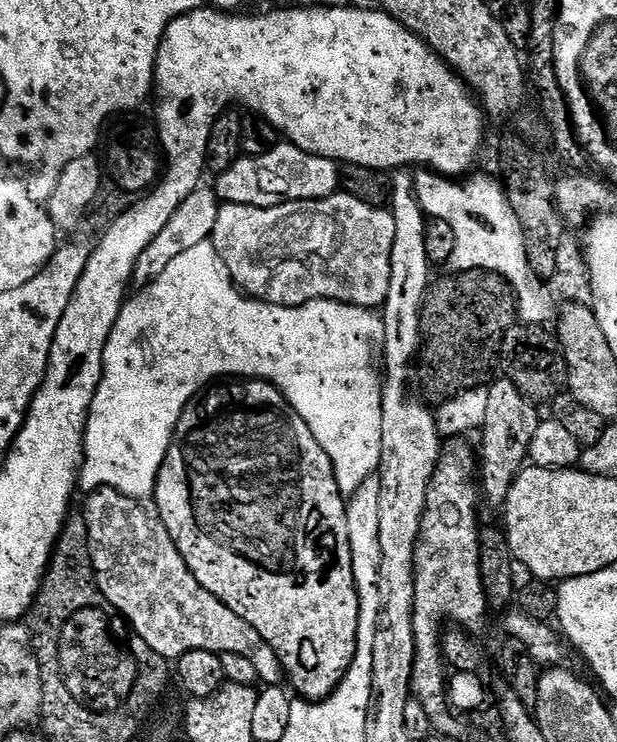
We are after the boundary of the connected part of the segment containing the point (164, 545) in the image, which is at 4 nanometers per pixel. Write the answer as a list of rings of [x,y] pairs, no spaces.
[[[99,488],[85,500],[88,501],[84,504],[82,515],[88,527],[88,549],[96,584],[101,594],[108,599],[109,605],[128,621],[132,631],[142,638],[142,642],[146,642],[146,646],[150,646],[150,650],[169,662],[175,662],[187,652],[196,650],[223,654],[225,657],[241,656],[260,675],[261,685],[280,686],[285,683],[284,668],[280,665],[278,654],[274,654],[262,634],[238,618],[234,610],[214,598],[214,594],[206,591],[200,580],[194,578],[180,556],[178,545],[170,538],[155,503],[124,496],[113,488]]]

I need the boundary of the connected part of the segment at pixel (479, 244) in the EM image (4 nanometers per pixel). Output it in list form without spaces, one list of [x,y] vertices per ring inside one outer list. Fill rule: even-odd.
[[[431,170],[417,171],[414,177],[420,182],[420,191],[416,196],[424,196],[424,204],[432,208],[432,213],[447,217],[449,224],[455,228],[456,250],[452,262],[456,268],[471,267],[473,264],[482,264],[484,268],[494,266],[500,270],[508,270],[508,279],[512,280],[520,272],[519,268],[523,269],[526,264],[523,230],[511,209],[507,194],[500,190],[495,196],[487,178],[476,175],[459,180]],[[475,188],[480,188],[480,192],[472,193]]]

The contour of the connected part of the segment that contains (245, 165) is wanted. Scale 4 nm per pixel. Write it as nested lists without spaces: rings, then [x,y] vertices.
[[[280,142],[266,154],[236,160],[230,170],[215,177],[214,191],[216,199],[223,203],[242,206],[253,204],[259,208],[273,208],[299,200],[321,200],[335,196],[341,187],[339,170],[335,160],[327,160],[287,142]]]

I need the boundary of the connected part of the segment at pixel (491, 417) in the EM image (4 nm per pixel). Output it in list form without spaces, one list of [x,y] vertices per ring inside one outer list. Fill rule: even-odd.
[[[496,379],[487,385],[486,418],[482,425],[484,441],[481,442],[480,448],[478,444],[478,452],[482,457],[482,463],[478,468],[478,484],[482,489],[483,499],[485,496],[490,503],[502,506],[508,497],[514,478],[529,459],[528,447],[534,432],[541,424],[542,416],[536,413],[537,405],[527,400],[509,380]],[[482,487],[484,487],[484,492]]]

